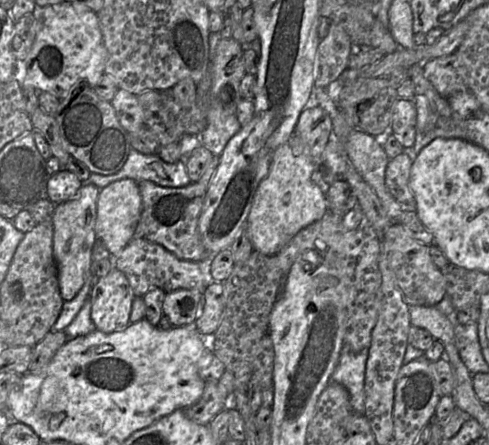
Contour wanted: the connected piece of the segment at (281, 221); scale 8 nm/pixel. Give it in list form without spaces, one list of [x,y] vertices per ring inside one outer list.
[[[289,143],[273,154],[268,174],[259,183],[246,221],[254,250],[274,255],[306,226],[320,220],[327,212],[327,199],[312,180],[316,160],[310,155],[296,155]]]

